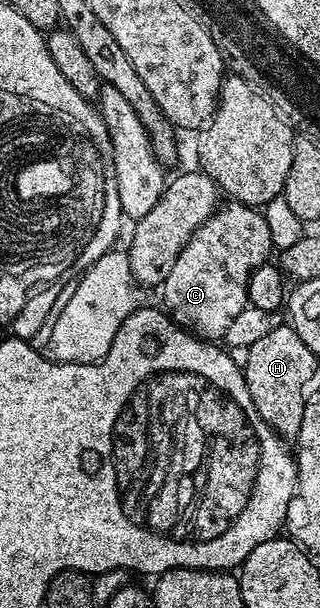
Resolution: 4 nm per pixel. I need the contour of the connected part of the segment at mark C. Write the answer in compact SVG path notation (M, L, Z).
M223 202L213 215L207 217L193 231L190 239L175 257L168 277L160 285L163 303L161 306L170 320L183 331L189 331L191 335L207 341L221 340L225 336L228 325L232 325L233 318L247 307L246 282L255 268L267 262L266 254L269 251L272 251L272 244L265 214L261 210L247 207L244 203Z

